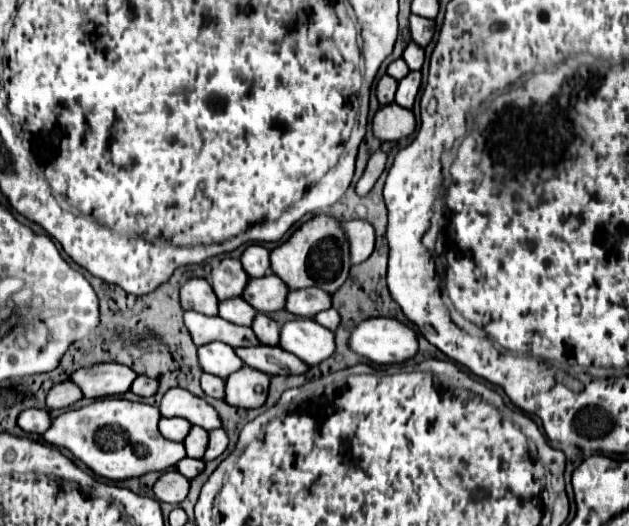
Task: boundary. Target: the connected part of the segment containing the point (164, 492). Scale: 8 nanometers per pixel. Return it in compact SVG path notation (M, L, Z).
M167 470L153 484L153 492L155 492L155 498L161 502L179 504L189 492L189 480L177 470Z

